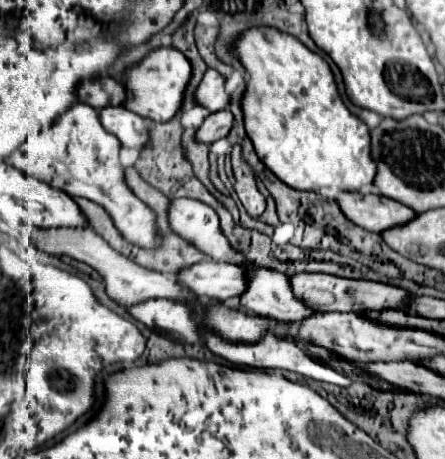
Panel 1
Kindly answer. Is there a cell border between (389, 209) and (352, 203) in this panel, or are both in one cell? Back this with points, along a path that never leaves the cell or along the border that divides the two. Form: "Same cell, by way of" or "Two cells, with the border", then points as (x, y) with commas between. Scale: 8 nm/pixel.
Same cell, by way of (369, 207)

